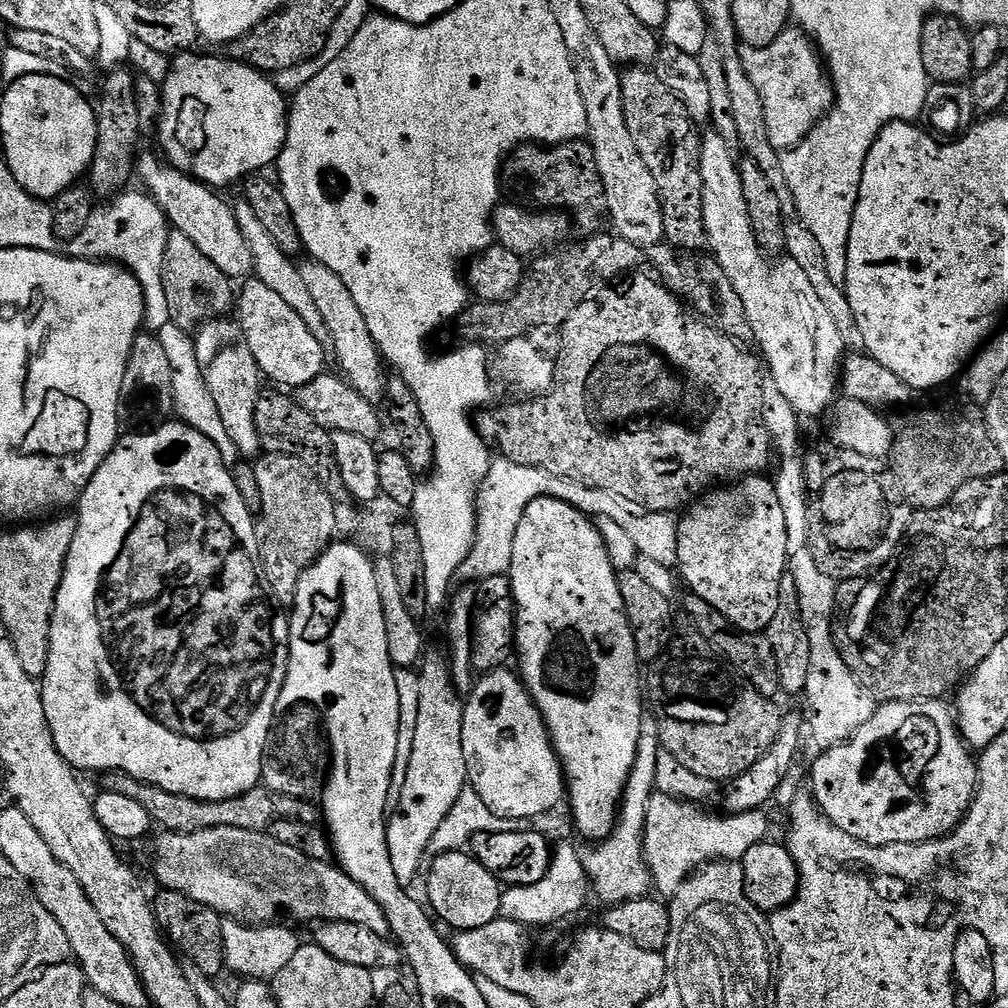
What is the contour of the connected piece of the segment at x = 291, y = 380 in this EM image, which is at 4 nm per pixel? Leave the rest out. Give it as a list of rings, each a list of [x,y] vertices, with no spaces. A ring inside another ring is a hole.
[[[252,278],[244,285],[245,288],[238,292],[238,323],[261,373],[276,383],[273,385],[283,386],[288,390],[300,389],[324,374],[326,348],[318,342],[318,338],[314,338],[314,334],[310,334],[310,326],[306,326],[306,322],[298,318],[295,310],[262,281]]]

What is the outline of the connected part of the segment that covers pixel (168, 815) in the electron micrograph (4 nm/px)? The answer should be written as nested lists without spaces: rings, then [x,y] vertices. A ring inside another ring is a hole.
[[[108,774],[103,780],[103,791],[126,795],[138,802],[146,810],[153,825],[161,824],[164,832],[197,832],[210,830],[214,826],[234,826],[238,830],[263,832],[276,820],[296,819],[303,823],[316,824],[320,818],[320,810],[315,803],[282,796],[263,786],[225,800],[195,800],[182,794],[170,794],[158,786],[143,784],[141,780],[123,774]]]

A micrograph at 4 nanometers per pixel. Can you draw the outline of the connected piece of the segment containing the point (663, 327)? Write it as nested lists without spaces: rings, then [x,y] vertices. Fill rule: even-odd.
[[[642,274],[629,275],[615,286],[601,291],[598,298],[582,301],[570,314],[570,318],[566,318],[561,328],[564,349],[556,364],[556,380],[550,393],[537,395],[535,398],[524,398],[521,404],[504,404],[501,408],[488,406],[475,417],[474,423],[477,434],[489,446],[494,446],[495,451],[505,460],[522,462],[522,466],[550,470],[550,474],[558,474],[562,478],[574,478],[574,482],[582,482],[582,486],[610,490],[610,494],[618,494],[618,498],[626,498],[645,513],[676,514],[699,500],[705,492],[743,480],[745,476],[757,475],[765,471],[764,468],[768,464],[768,451],[771,453],[774,448],[768,428],[763,422],[763,382],[766,379],[766,372],[759,355],[751,356],[744,349],[747,347],[741,346],[729,336],[722,335],[707,320],[693,314],[687,308],[688,313],[680,305],[679,295],[655,275],[654,277],[638,275]],[[708,348],[716,348],[716,360],[708,356]]]

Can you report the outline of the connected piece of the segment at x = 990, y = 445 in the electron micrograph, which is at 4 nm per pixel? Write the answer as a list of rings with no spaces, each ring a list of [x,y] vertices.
[[[963,399],[940,400],[937,404],[928,404],[925,408],[918,409],[917,412],[909,411],[904,414],[909,416],[895,421],[890,467],[904,492],[905,501],[911,504],[913,509],[941,508],[950,502],[950,498],[954,498],[954,494],[958,494],[958,490],[962,490],[962,486],[966,486],[966,482],[990,478],[1005,471],[1006,462],[988,433],[985,409],[971,399]]]

